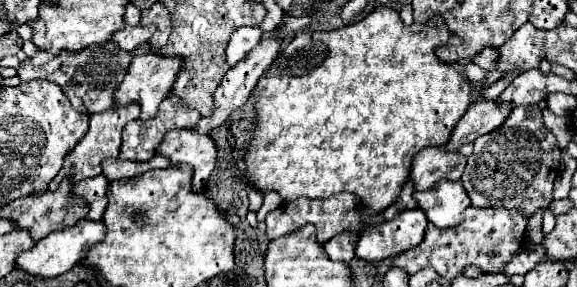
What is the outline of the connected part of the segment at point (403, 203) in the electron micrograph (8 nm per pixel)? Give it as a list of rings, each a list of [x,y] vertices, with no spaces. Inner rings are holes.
[[[406,181],[406,185],[402,187],[402,191],[400,191],[400,195],[398,195],[398,199],[388,207],[388,209],[384,209],[384,219],[388,221],[388,219],[394,219],[400,211],[406,211],[406,209],[416,209],[418,205],[416,205],[416,199],[412,197],[412,193],[414,193],[414,189],[412,189],[412,185],[408,185],[408,181]]]

